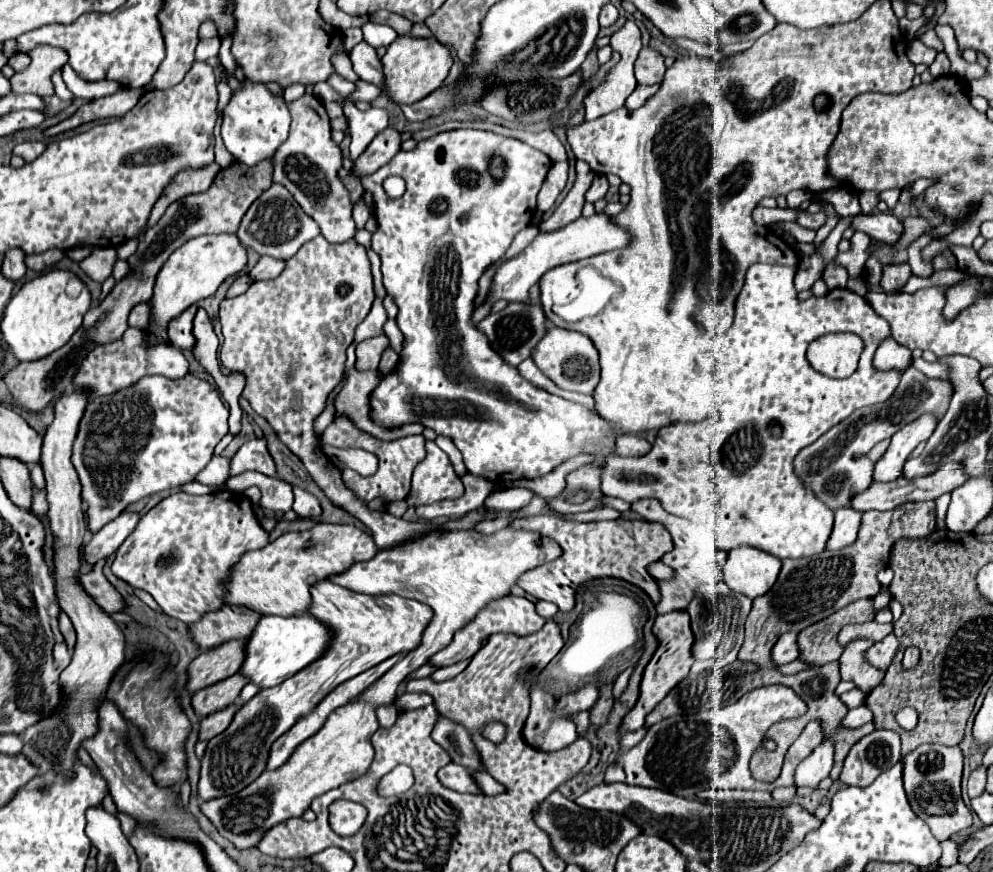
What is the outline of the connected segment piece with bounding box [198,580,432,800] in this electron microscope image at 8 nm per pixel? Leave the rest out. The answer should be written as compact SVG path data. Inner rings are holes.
M328 580L316 582L310 588L310 594L312 604L308 612L330 632L334 632L332 644L328 646L326 654L296 672L292 678L278 686L260 690L234 714L232 724L208 742L198 780L200 800L236 794L252 784L266 770L270 748L284 732L288 732L302 716L314 712L314 708L342 682L394 654L414 650L420 644L422 630L432 618L432 608L418 600L406 600L396 594L366 596L336 586Z

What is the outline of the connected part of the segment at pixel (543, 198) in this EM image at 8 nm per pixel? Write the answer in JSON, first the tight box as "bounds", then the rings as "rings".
{"bounds":[537,160,568,213],"rings":[[[568,160],[556,162],[548,170],[548,176],[546,176],[546,180],[544,180],[542,188],[538,192],[537,211],[544,213],[554,205],[558,194],[566,186],[566,178],[568,178]]]}

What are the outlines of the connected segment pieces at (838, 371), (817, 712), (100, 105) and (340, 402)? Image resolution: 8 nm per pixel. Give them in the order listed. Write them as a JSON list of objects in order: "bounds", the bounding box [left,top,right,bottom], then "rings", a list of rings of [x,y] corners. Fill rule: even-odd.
[{"bounds":[808,334,864,378],"rings":[[[826,334],[810,344],[808,360],[818,372],[832,378],[844,378],[856,370],[862,350],[864,340],[858,334]]]},{"bounds":[768,661,875,780],"rings":[[[834,661],[821,667],[814,667],[812,670],[806,670],[806,672],[798,672],[794,676],[782,676],[774,670],[774,674],[768,674],[768,684],[786,684],[786,686],[792,686],[800,698],[808,704],[810,708],[810,720],[818,720],[822,724],[822,732],[824,732],[824,740],[832,742],[834,744],[834,768],[830,772],[830,778],[832,780],[838,780],[840,778],[840,772],[842,772],[842,764],[844,764],[844,758],[846,754],[850,752],[850,748],[867,734],[870,734],[875,730],[873,722],[869,722],[869,727],[850,729],[842,726],[842,718],[844,714],[848,712],[848,708],[844,706],[844,702],[840,700],[840,696],[834,692],[837,685],[841,680],[839,672],[839,663]]]},{"bounds":[44,90,140,134],"rings":[[[120,90],[112,96],[102,96],[102,98],[96,98],[96,100],[90,100],[86,102],[84,106],[80,106],[72,116],[68,116],[66,120],[62,120],[60,124],[52,126],[52,132],[50,128],[44,132],[44,134],[60,134],[64,130],[70,130],[70,128],[76,128],[84,122],[90,122],[90,120],[100,120],[100,118],[110,118],[110,116],[124,116],[128,110],[132,110],[140,98],[140,90]]]},{"bounds":[336,368,423,440],"rings":[[[356,368],[350,370],[350,376],[340,390],[336,398],[336,408],[338,416],[350,416],[356,426],[380,440],[396,440],[404,436],[423,433],[423,426],[418,423],[408,423],[398,428],[386,429],[384,426],[378,426],[374,418],[370,418],[370,392],[374,386],[380,382],[380,372],[378,370],[366,370],[358,372]]]}]

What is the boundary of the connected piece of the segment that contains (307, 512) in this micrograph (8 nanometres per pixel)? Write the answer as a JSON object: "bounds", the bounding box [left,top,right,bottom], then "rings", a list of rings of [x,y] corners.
{"bounds":[294,488,322,518],"rings":[[[294,488],[294,512],[302,518],[318,518],[322,514],[322,508],[316,496],[308,494],[306,490]]]}

